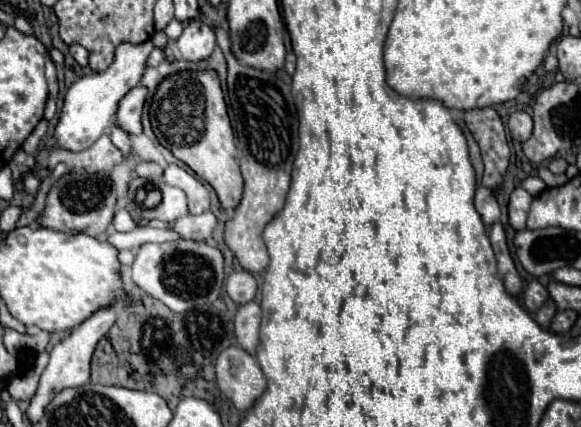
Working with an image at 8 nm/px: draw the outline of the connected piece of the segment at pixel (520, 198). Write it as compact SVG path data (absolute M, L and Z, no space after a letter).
M517 186L513 192L511 192L511 198L509 198L509 222L515 230L523 230L525 228L525 220L527 220L527 212L529 212L529 204L531 204L533 196Z

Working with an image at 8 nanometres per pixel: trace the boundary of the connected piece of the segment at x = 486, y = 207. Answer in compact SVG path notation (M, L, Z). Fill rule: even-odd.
M479 186L475 192L475 210L479 212L485 226L491 226L499 220L499 206L493 192L485 186Z

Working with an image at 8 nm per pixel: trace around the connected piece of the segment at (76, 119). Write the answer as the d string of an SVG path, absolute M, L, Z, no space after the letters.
M145 40L145 42L139 42L139 44L121 42L115 48L115 58L105 72L85 74L69 86L69 90L65 94L65 104L63 104L63 110L61 110L59 124L55 128L57 146L69 148L73 152L85 150L103 134L103 128L113 124L119 100L131 88L135 88L139 84L139 80L141 80L141 76L147 68L147 58L149 58L151 50L153 50L151 40Z

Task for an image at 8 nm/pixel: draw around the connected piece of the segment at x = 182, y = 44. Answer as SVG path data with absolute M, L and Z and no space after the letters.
M189 20L177 38L177 46L185 60L203 60L215 48L215 32L201 20Z

